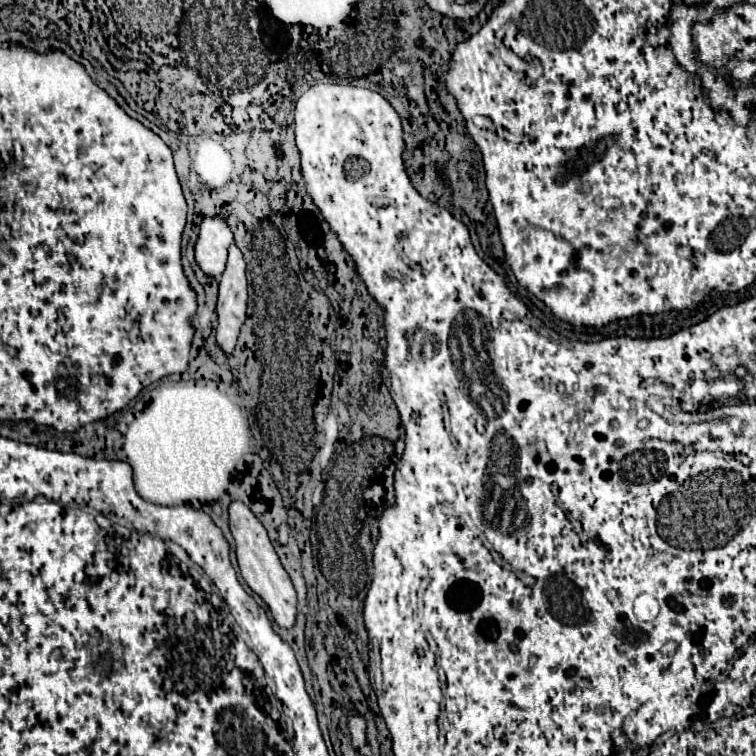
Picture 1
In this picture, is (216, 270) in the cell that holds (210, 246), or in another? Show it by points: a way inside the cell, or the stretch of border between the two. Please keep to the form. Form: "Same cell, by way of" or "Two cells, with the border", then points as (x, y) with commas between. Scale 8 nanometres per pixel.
Same cell, by way of (212, 258)

